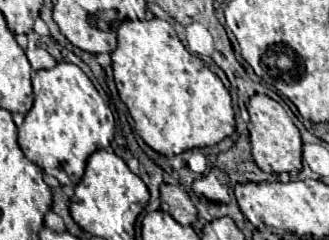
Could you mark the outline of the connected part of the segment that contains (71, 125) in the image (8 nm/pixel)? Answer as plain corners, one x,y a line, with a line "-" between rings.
58,63
54,69
36,71
32,87
34,105
18,129
18,145
44,173
56,177
62,185
76,185
84,175
86,159
94,151
110,147
114,115
86,73
74,63

